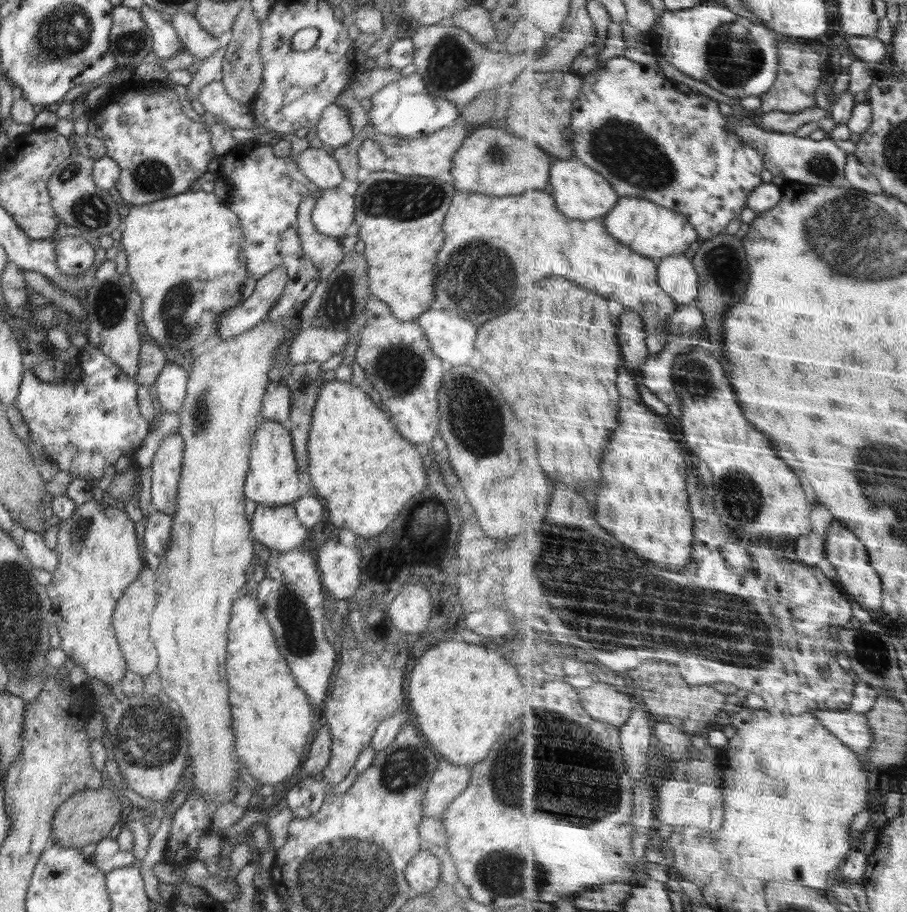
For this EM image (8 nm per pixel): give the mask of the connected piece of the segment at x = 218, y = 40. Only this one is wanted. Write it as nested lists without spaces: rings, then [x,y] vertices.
[[[175,12],[171,25],[181,40],[182,50],[193,54],[199,62],[206,61],[219,48],[225,47],[230,38],[230,33],[220,37],[208,34],[192,13]]]

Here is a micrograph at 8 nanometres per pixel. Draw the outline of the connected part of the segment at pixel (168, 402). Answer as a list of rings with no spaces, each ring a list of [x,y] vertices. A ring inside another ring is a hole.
[[[167,362],[155,380],[156,396],[164,411],[177,413],[183,405],[189,379],[181,362]]]

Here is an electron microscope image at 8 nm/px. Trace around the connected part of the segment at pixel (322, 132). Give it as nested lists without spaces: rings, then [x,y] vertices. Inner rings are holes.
[[[336,104],[324,108],[314,130],[325,148],[340,148],[352,141],[355,135],[350,125],[349,114],[348,109]]]

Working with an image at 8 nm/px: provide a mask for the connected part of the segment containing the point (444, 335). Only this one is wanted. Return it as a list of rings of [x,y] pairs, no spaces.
[[[428,309],[422,312],[420,316],[414,319],[423,330],[426,338],[430,342],[432,352],[444,361],[445,366],[451,364],[452,368],[456,366],[470,366],[470,360],[474,355],[474,340],[476,340],[476,326],[466,322],[447,310]]]

